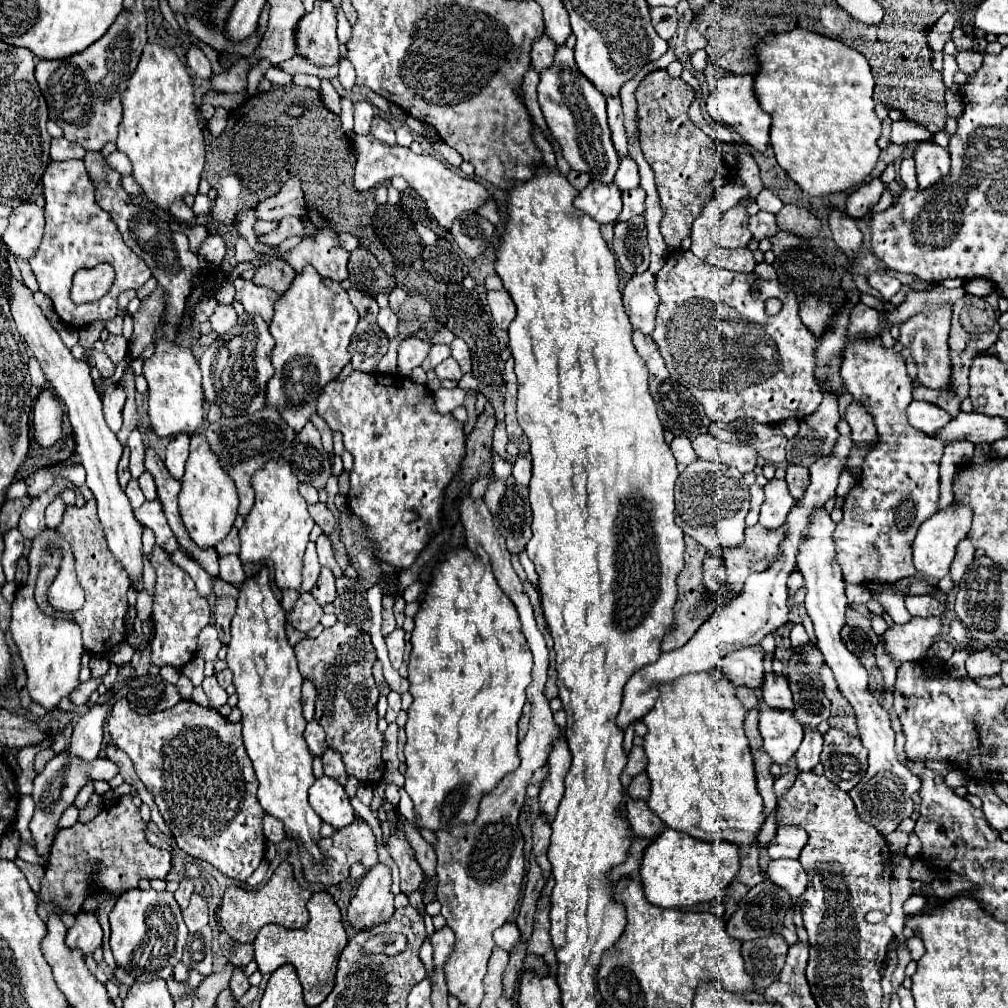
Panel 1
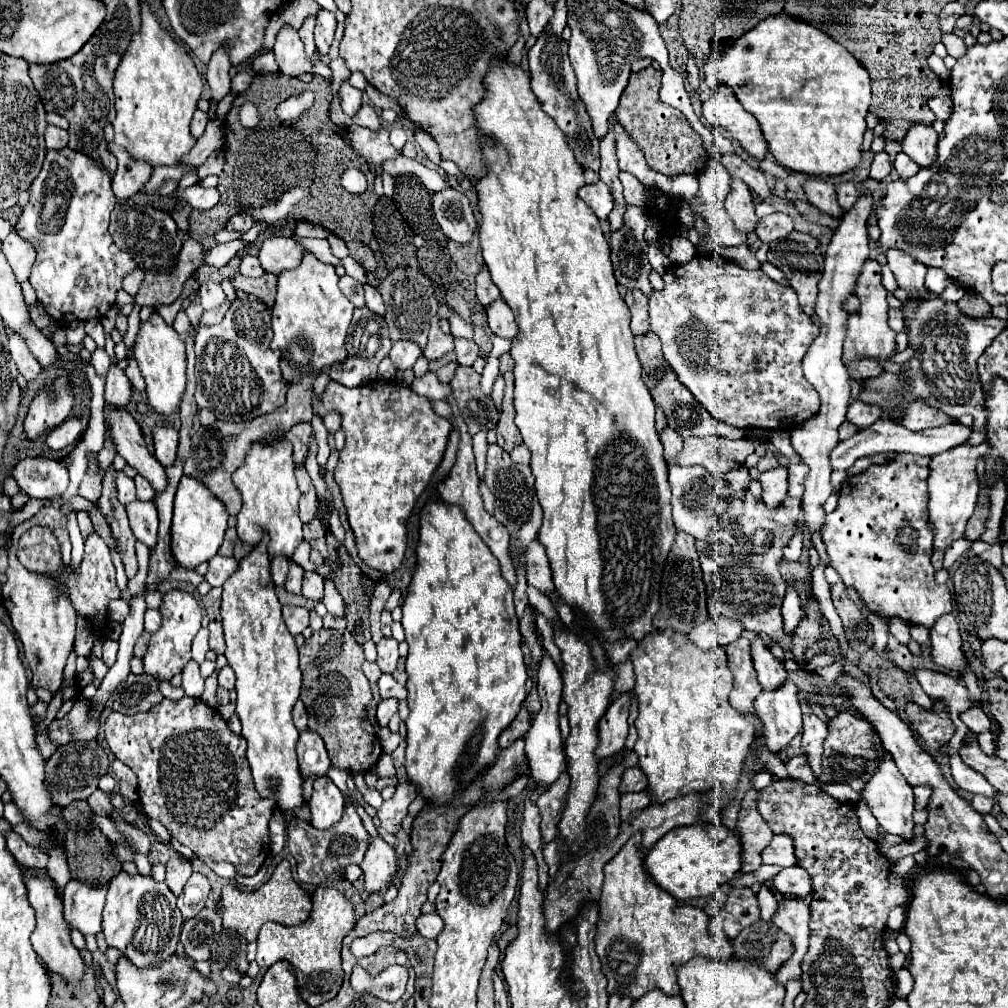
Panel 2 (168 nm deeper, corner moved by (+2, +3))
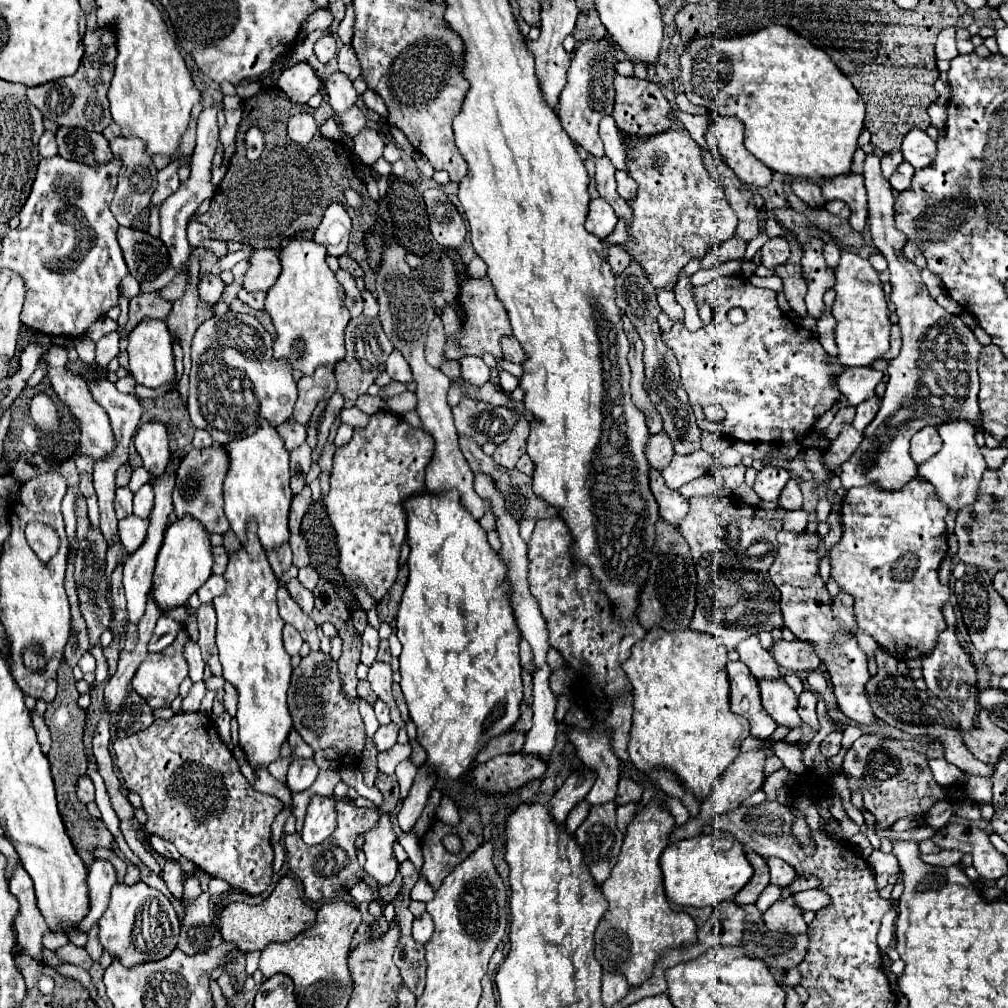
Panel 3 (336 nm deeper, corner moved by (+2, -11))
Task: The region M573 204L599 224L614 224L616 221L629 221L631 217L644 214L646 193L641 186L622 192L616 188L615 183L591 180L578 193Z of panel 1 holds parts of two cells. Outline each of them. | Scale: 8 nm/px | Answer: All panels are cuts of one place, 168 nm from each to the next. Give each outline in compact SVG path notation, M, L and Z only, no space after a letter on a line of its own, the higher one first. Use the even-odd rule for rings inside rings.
M590 181L573 200L577 209L587 213L599 224L615 223L622 210L622 191L615 183Z
M635 187L622 192L622 210L617 221L629 221L631 217L644 214L646 209L646 193L644 189Z

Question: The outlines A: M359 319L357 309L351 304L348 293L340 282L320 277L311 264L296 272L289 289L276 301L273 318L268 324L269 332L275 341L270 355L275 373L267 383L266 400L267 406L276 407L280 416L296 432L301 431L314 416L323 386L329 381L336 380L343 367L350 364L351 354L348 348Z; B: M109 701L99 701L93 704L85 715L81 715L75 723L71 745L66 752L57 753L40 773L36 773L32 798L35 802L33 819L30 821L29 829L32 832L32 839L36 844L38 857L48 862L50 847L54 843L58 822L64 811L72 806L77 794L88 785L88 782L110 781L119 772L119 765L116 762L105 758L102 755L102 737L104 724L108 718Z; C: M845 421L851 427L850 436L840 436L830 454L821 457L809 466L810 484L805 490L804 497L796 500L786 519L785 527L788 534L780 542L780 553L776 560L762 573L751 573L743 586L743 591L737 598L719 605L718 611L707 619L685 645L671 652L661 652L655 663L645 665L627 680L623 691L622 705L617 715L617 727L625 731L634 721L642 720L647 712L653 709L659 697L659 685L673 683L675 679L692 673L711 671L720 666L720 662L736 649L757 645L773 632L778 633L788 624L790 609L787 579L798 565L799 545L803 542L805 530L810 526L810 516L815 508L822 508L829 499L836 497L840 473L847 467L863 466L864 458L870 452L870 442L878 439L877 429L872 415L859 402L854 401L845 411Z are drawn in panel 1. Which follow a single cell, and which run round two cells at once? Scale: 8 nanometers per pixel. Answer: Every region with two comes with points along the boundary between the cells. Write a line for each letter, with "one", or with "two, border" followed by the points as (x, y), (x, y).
A: one
B: two, border (66, 752), (87, 761), (101, 755)
C: two, border (851, 436), (853, 445), (847, 456), (848, 466)

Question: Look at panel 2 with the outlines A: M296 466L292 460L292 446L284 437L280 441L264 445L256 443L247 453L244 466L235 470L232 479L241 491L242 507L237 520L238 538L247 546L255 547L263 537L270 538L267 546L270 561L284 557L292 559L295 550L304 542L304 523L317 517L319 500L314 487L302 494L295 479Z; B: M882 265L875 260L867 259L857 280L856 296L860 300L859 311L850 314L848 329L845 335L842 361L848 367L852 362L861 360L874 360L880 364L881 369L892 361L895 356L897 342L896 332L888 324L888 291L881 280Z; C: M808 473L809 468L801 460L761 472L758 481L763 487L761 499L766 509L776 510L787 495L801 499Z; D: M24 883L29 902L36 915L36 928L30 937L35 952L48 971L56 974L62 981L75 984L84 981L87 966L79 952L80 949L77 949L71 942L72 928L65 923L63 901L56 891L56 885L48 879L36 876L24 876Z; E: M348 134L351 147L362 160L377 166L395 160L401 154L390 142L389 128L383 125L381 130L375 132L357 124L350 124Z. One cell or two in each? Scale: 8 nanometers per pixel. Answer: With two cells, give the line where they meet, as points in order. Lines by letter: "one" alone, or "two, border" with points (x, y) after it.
A: two, border (302, 494), (298, 502), (298, 515), (304, 522)
B: one
C: two, border (785, 464), (787, 479), (788, 494)
D: one
E: one

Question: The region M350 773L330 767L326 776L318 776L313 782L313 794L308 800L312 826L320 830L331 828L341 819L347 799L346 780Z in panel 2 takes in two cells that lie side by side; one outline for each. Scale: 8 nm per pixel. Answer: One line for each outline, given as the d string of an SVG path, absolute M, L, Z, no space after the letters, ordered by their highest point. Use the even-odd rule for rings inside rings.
M330 767L330 770L327 771L326 776L331 778L331 781L336 784L337 788L339 788L344 797L347 798L347 792L349 792L349 790L347 789L346 780L348 779L348 776L350 776L350 773L346 772L346 770Z
M318 776L313 782L313 794L308 800L312 826L320 830L331 828L341 819L348 799L329 776Z

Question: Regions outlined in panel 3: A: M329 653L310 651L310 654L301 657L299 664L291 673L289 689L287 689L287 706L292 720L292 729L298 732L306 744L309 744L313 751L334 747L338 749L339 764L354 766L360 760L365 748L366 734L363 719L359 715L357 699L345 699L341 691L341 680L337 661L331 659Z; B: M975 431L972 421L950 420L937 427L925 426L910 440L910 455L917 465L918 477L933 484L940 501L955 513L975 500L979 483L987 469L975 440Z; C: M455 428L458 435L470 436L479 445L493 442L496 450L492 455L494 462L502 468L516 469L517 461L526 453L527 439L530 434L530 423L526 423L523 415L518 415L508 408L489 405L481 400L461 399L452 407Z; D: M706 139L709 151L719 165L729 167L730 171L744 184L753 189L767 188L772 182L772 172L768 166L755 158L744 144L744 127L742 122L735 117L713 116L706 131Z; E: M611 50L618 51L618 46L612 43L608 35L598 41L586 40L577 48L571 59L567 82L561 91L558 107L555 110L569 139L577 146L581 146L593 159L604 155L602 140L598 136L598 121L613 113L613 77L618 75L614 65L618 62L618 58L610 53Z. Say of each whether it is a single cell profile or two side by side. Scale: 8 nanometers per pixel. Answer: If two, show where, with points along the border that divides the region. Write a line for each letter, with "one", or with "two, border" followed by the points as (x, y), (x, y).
A: one
B: two, border (936, 427), (941, 447), (923, 463), (917, 465)
C: two, border (517, 414), (516, 423), (508, 437), (496, 445)
D: one
E: one

